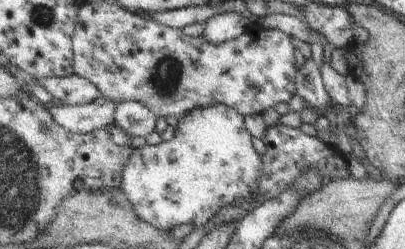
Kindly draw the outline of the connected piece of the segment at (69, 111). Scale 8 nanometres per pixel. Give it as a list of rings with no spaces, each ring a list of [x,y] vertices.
[[[105,95],[90,104],[70,106],[54,102],[46,107],[66,130],[78,134],[109,129],[117,121],[118,103]]]

